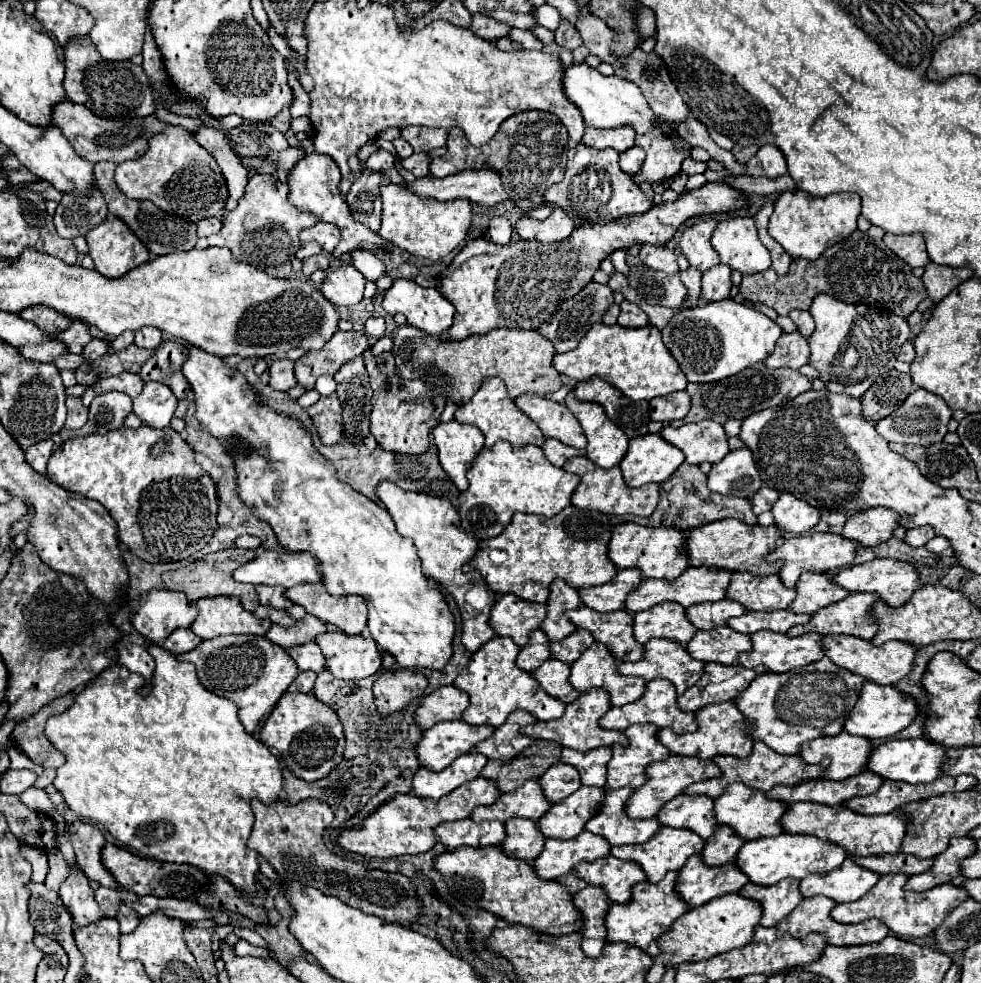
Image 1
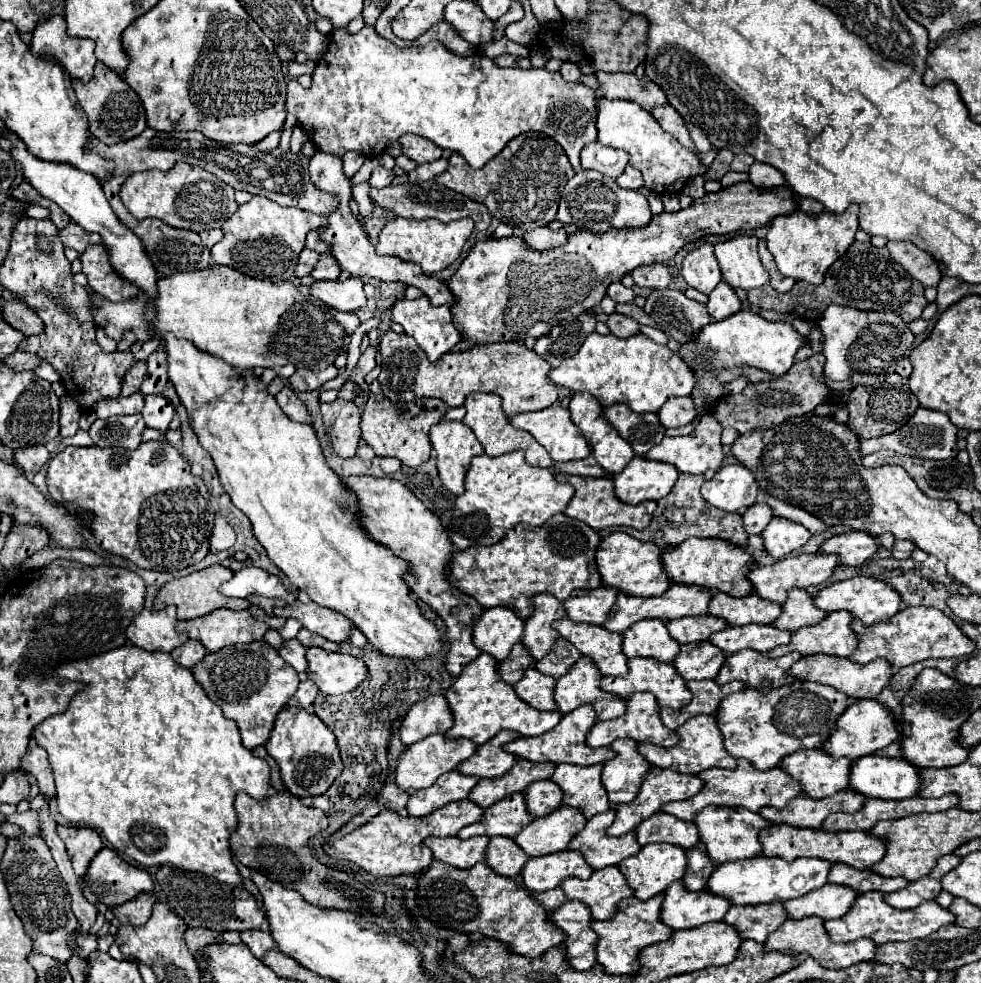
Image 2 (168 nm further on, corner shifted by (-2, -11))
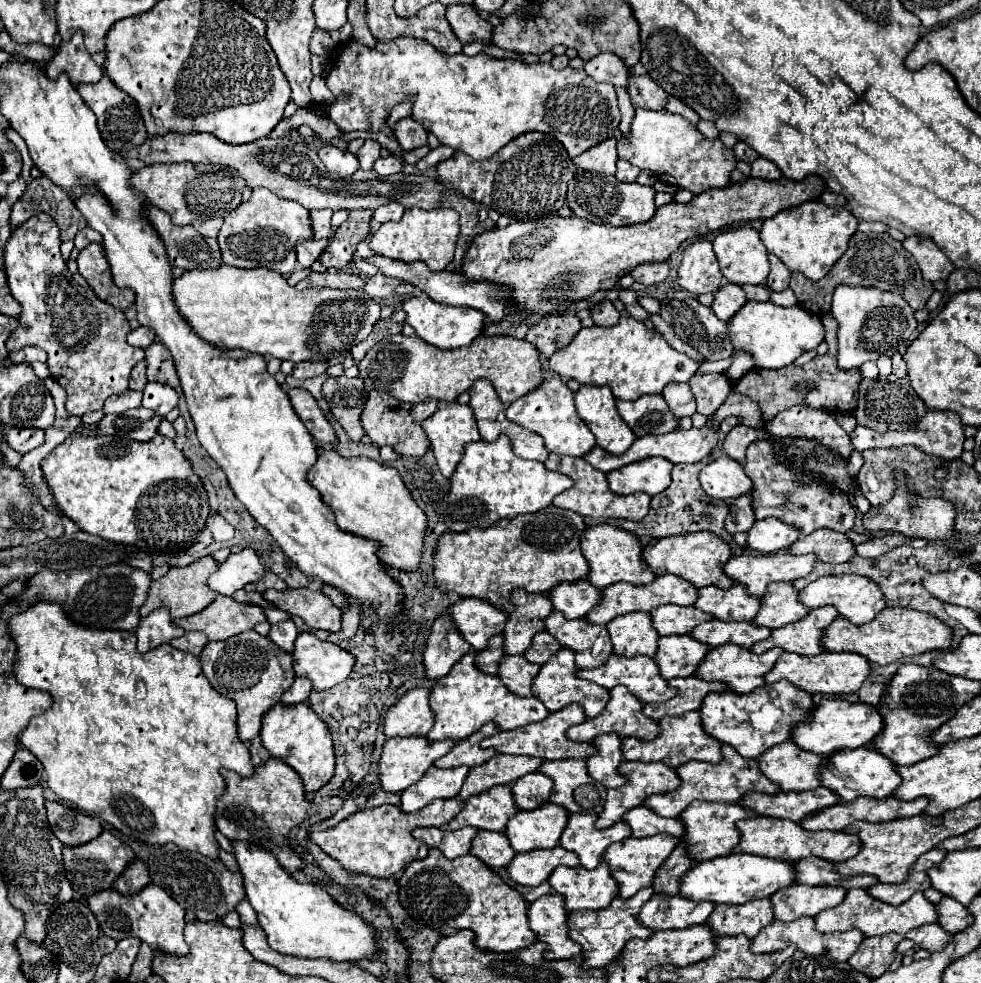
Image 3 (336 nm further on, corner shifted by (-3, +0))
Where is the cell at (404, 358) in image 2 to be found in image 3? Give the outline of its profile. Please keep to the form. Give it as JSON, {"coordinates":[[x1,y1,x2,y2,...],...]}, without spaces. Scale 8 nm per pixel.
{"coordinates":[[388,335,366,353,358,363,358,369,360,379,368,389,390,393,392,397,408,403,418,403,428,397,438,401,456,401,456,397,468,391,476,379,486,377,492,381,498,397,510,405,544,383,540,351,526,339,510,335,478,335,472,345,450,351,432,347,418,335]]}

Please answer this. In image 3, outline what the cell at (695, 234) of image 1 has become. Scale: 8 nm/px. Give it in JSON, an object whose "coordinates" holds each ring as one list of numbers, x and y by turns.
{"coordinates":[[698,239,684,249,678,269,678,283,682,289,694,295,714,293,720,287,722,279,724,277,720,275,720,267,716,263,710,241]]}

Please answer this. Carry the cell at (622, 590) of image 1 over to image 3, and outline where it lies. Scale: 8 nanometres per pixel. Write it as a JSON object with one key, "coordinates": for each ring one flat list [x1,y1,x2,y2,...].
{"coordinates":[[588,579,574,583,560,583,548,595,552,599,554,609,562,611,568,619,586,617,594,607,600,605,602,599,602,591,594,587]]}

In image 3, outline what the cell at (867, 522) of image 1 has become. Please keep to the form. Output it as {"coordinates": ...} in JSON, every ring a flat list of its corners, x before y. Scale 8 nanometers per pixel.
{"coordinates":[[820,529,808,537,800,537,788,551,794,555,814,553,820,561,828,563,844,563,856,555,854,543,848,539,846,533,828,529]]}

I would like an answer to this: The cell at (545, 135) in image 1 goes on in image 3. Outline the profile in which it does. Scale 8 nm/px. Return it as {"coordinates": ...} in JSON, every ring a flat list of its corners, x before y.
{"coordinates":[[536,131,512,139,508,147,502,147,502,153,494,155,492,159,476,163,462,151,456,151,452,159,446,159,438,165,438,177,444,183,450,183,468,199,498,211,510,221,532,221,554,215,564,205,566,185,574,177,574,173,576,165,564,151,562,143,552,135]]}

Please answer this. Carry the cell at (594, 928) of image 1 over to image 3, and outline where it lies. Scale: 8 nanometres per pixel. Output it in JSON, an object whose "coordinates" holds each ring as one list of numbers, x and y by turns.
{"coordinates":[[544,895,528,907,530,929,540,941,548,943,546,959,568,959,580,955,580,945,568,939,568,911,564,911,564,899,560,895]]}

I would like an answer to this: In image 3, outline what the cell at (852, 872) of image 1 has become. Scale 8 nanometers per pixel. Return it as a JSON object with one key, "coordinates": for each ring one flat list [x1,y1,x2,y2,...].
{"coordinates":[[792,885,776,891,770,899,774,905,776,919,794,921,798,917,816,917,820,911,836,907,844,901,844,887,808,887,808,885]]}

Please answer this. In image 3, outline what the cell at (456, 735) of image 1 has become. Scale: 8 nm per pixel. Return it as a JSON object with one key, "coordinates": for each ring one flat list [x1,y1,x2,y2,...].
{"coordinates":[[410,735,410,737,392,737,384,743,384,753,380,757,380,783,384,791,402,793,410,785,418,783,422,775,434,765,434,761,442,755,446,755,454,747,452,739,446,741,430,741,422,735]]}

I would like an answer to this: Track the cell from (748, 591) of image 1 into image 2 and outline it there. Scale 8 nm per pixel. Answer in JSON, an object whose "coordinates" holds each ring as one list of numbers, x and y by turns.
{"coordinates":[[715,592,709,602,709,614,723,618,729,626,745,624,771,624,779,616,781,606,761,600,757,594,731,598,729,594]]}

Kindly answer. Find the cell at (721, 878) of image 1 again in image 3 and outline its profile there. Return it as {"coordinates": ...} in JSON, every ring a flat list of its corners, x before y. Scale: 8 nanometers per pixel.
{"coordinates":[[654,895,644,907,640,909,638,919,642,925,652,927,656,931,660,929,684,929,690,925,706,923,710,913,714,909,714,903,694,903,688,897,682,895]]}

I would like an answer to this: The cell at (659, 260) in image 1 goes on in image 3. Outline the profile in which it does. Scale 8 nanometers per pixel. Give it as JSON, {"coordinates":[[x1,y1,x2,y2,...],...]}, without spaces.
{"coordinates":[[666,261,662,263,640,263,632,269,632,277,634,281,642,283,642,285,654,285,666,279,666,275,670,273,670,265]]}

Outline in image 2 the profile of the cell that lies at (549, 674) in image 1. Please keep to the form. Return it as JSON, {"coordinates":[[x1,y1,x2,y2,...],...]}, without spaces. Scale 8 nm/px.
{"coordinates":[[527,668,523,672,523,678,513,684,513,690,535,710,557,710,553,702,553,686,555,678,539,674,539,670,535,668]]}

